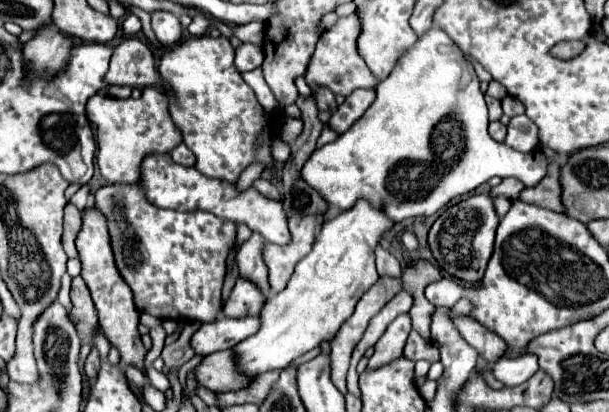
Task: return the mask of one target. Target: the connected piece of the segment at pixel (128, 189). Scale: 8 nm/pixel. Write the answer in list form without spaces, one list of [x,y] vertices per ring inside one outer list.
[[[107,184],[95,192],[95,206],[105,212],[109,222],[111,246],[117,268],[135,296],[139,312],[161,320],[213,322],[221,310],[221,288],[225,280],[225,258],[235,242],[235,224],[221,220],[211,212],[175,212],[161,210],[145,200],[137,184]]]

